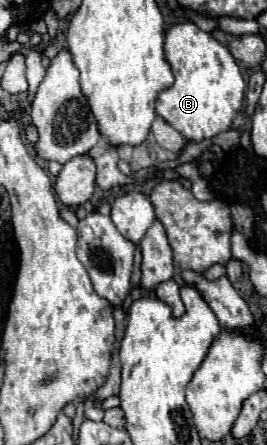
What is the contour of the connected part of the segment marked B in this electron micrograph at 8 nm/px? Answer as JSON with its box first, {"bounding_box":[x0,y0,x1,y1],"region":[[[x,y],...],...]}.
{"bounding_box":[156,21,246,141],"region":[[[192,21],[176,23],[166,33],[166,59],[174,73],[174,83],[156,99],[156,113],[178,129],[188,141],[212,139],[228,131],[232,119],[242,109],[246,83],[230,49],[218,43],[210,33],[196,27]]]}

